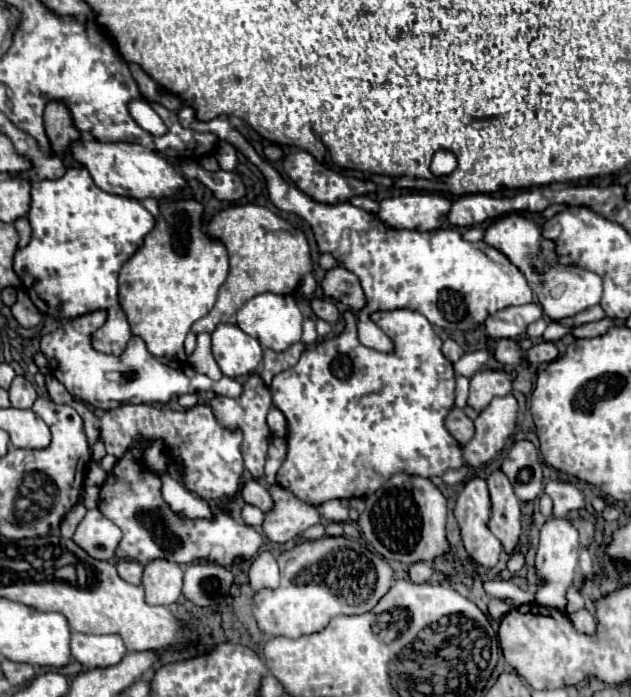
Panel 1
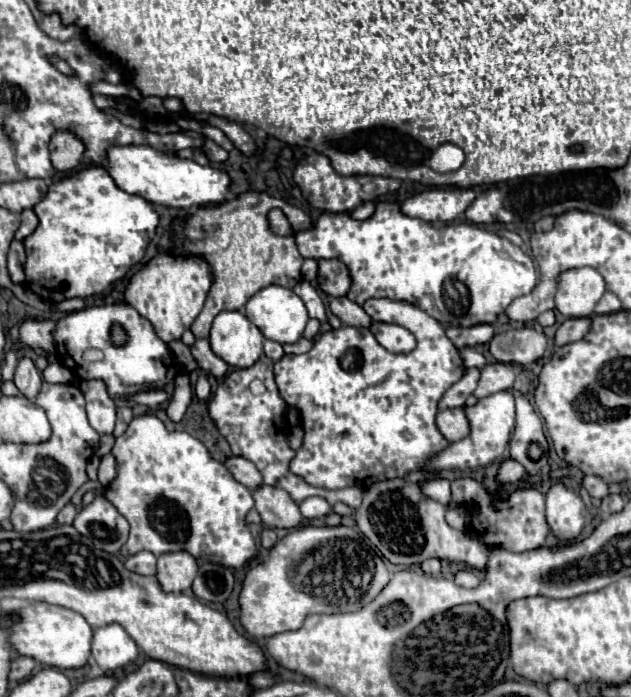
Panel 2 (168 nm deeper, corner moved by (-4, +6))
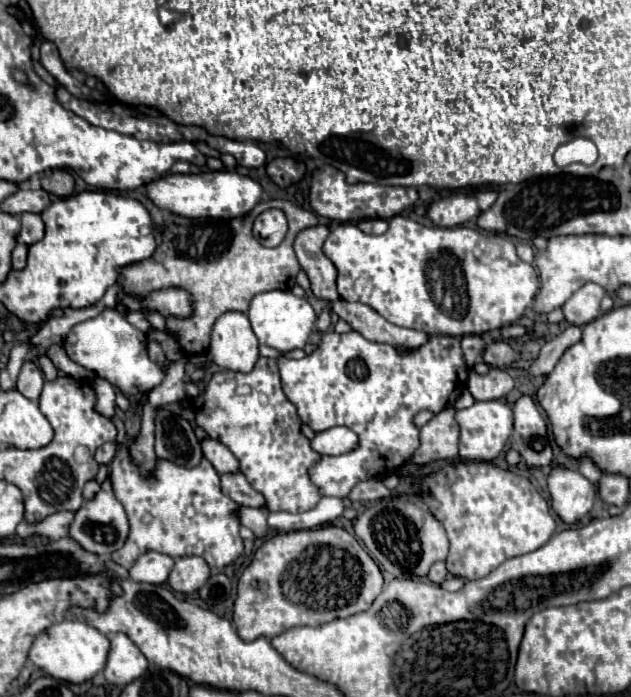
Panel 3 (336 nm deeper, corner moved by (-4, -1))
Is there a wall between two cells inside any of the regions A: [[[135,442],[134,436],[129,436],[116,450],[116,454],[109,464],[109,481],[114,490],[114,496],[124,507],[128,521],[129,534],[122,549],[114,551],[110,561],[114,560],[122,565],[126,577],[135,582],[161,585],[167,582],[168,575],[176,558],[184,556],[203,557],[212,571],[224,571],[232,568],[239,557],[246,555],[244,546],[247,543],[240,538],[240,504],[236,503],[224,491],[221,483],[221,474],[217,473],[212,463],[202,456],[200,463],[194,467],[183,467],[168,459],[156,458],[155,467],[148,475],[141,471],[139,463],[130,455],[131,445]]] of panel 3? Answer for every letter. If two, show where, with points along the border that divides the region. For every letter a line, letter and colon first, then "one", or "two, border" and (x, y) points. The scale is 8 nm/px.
A: two, border (174, 559), (167, 554), (147, 550), (125, 571)

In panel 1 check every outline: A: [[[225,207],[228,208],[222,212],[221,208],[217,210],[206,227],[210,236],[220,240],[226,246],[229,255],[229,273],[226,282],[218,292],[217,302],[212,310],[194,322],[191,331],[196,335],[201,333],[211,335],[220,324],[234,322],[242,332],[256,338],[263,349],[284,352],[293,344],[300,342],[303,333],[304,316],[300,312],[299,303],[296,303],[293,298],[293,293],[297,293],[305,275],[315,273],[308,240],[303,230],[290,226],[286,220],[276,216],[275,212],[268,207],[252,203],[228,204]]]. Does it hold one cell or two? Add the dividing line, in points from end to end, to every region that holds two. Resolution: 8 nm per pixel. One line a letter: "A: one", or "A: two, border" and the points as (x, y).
A: two, border (292, 295), (269, 291), (258, 293), (250, 297), (236, 311), (234, 321)

